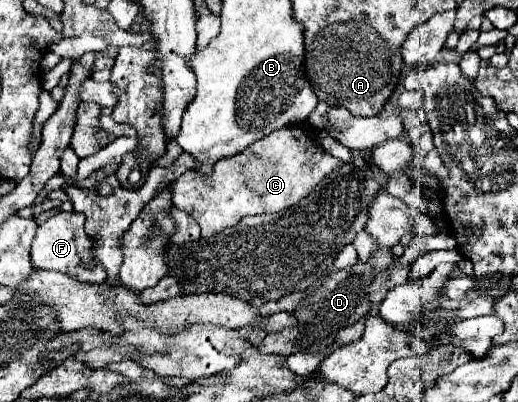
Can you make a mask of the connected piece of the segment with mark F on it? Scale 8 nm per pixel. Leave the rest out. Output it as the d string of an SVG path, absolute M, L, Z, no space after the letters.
M58 212L54 216L50 216L46 222L42 222L36 230L36 236L32 240L32 250L30 250L30 260L34 270L52 270L52 272L62 272L68 274L80 282L104 282L104 270L98 268L84 268L82 258L84 254L90 254L92 242L90 238L84 234L84 214L76 214L76 212Z

